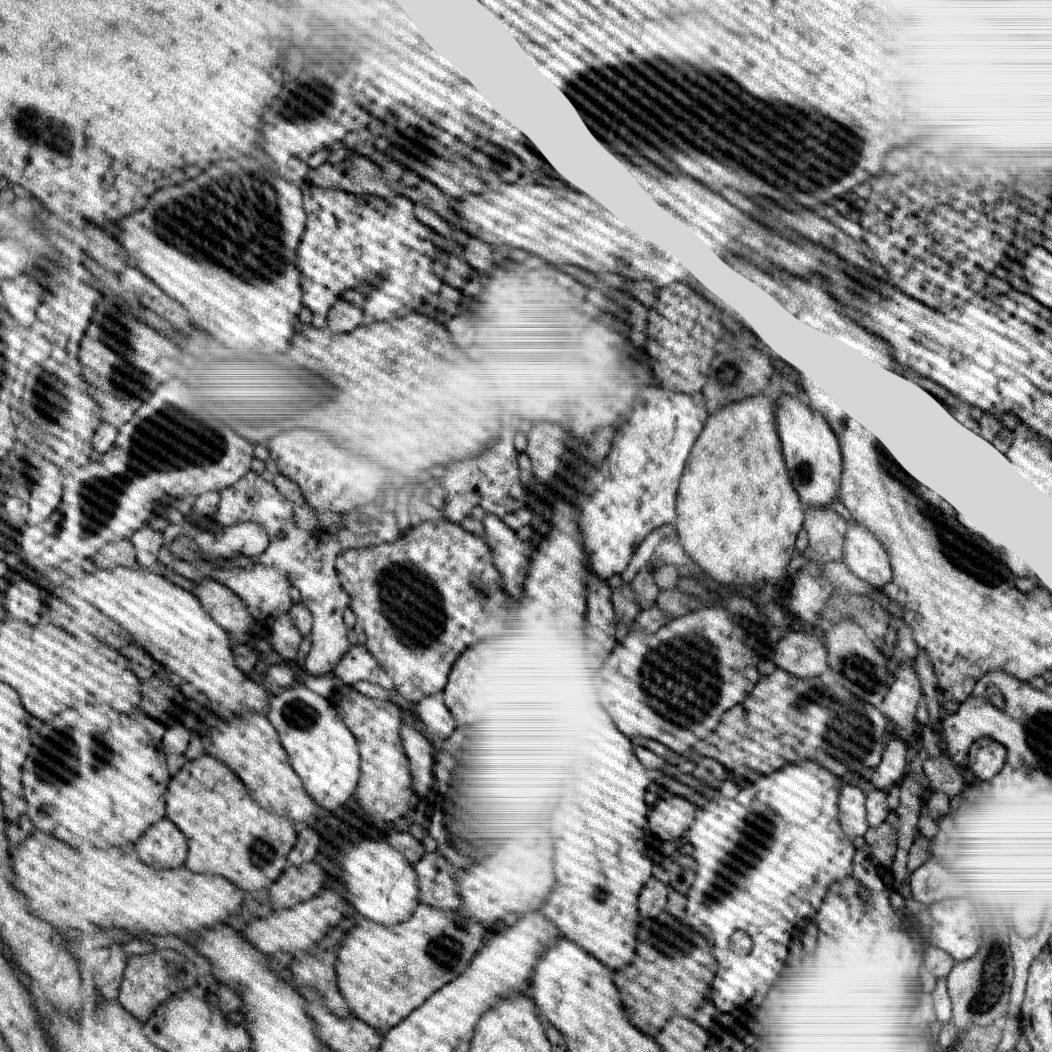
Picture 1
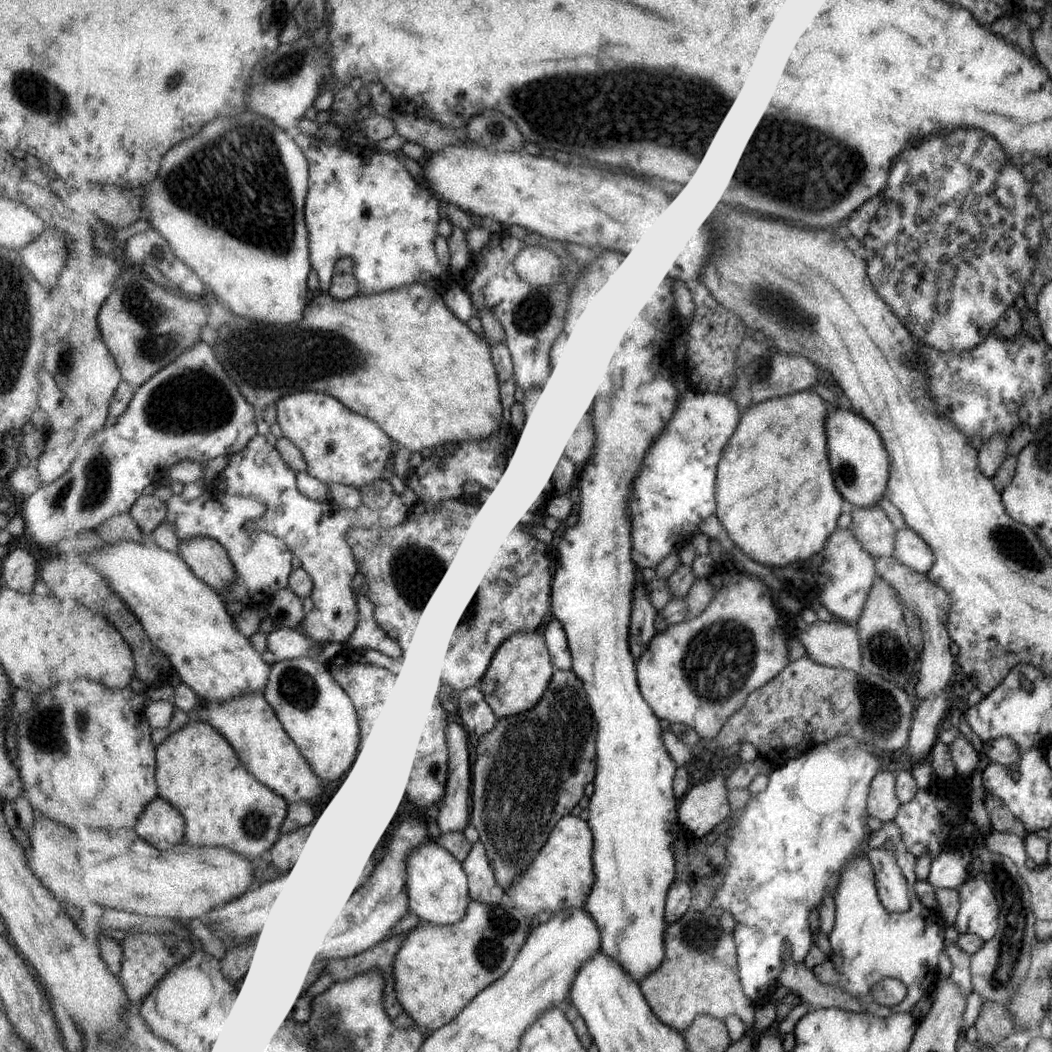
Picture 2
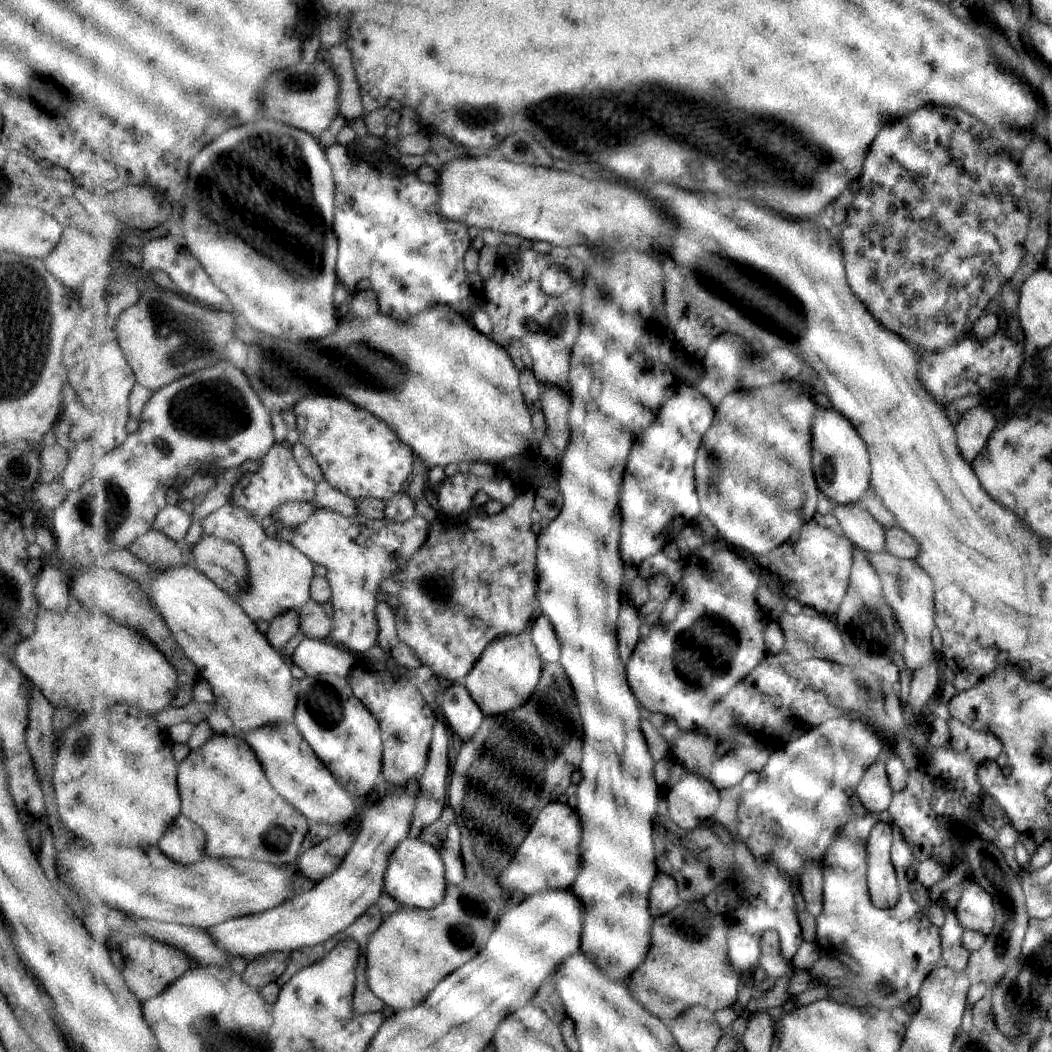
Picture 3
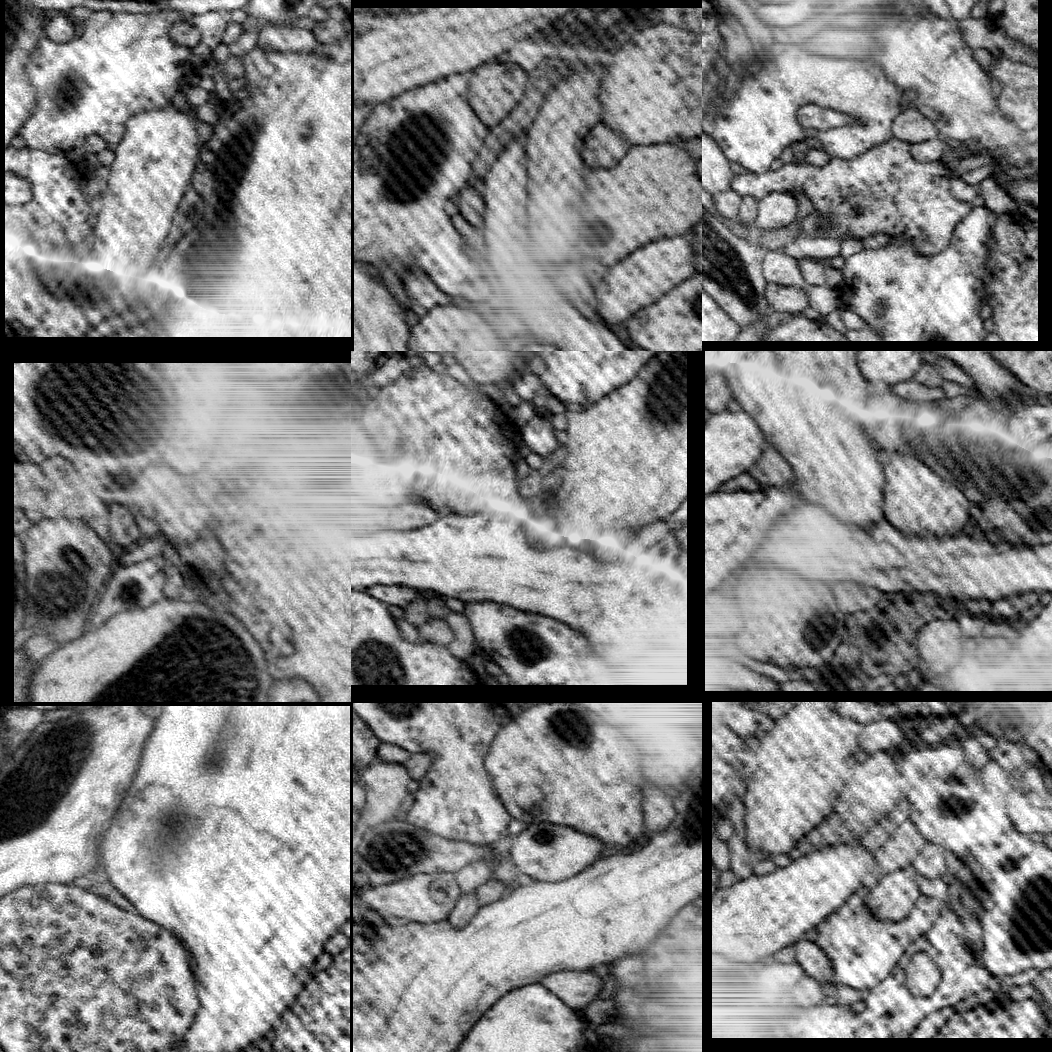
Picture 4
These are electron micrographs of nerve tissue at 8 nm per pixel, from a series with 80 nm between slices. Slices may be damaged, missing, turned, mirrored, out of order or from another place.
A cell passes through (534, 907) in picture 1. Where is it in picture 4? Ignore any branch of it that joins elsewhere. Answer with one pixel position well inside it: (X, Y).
(918, 504)

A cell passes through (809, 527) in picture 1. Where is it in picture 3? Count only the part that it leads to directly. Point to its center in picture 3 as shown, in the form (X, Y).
(867, 532)

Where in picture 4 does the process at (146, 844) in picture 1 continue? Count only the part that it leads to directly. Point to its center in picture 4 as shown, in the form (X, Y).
(603, 149)

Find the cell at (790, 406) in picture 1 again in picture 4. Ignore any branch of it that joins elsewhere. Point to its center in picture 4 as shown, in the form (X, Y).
(553, 855)

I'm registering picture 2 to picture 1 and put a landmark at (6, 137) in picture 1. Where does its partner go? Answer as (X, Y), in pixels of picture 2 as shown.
(9, 107)

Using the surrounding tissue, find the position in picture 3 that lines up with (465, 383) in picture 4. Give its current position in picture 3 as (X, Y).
(410, 579)

